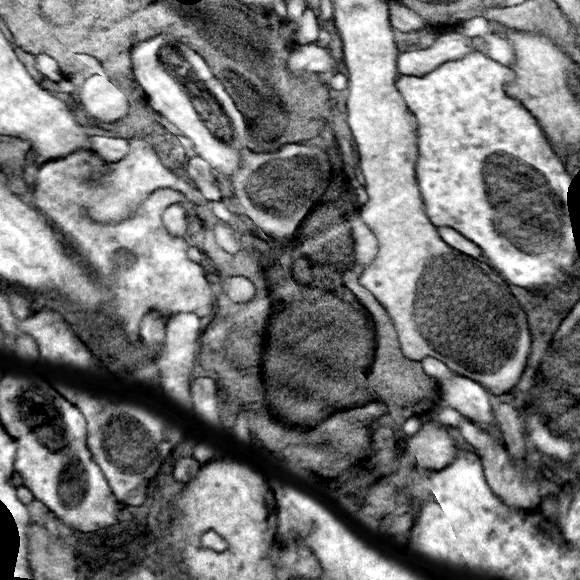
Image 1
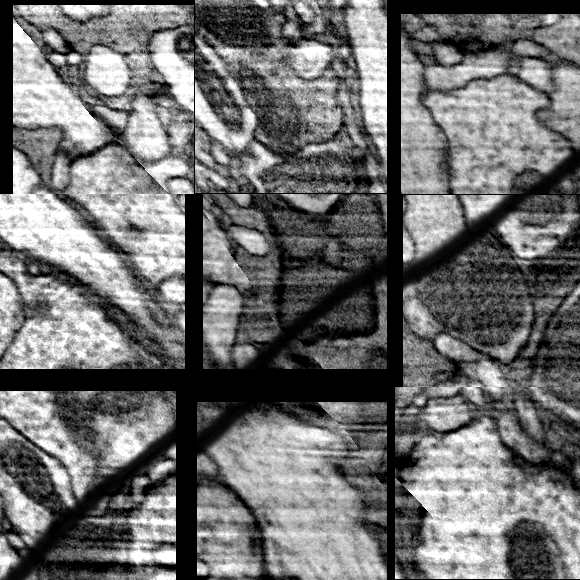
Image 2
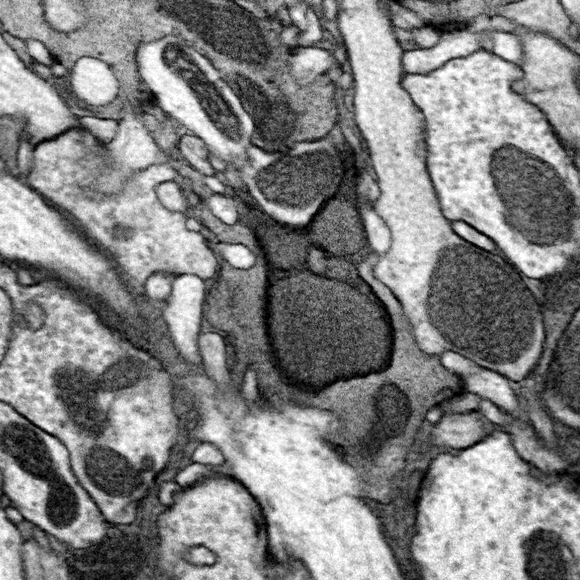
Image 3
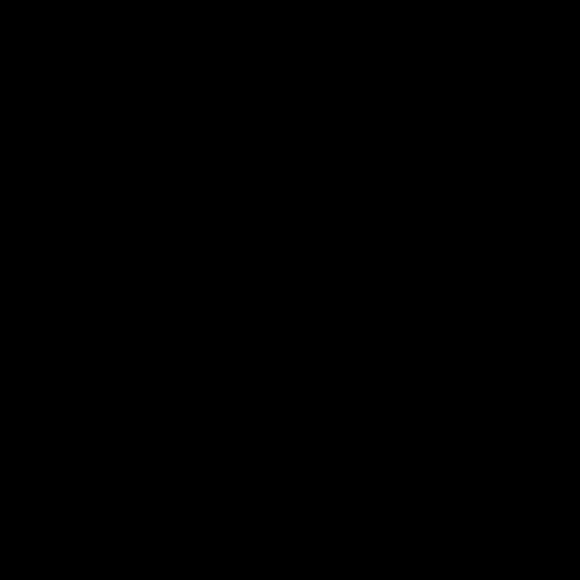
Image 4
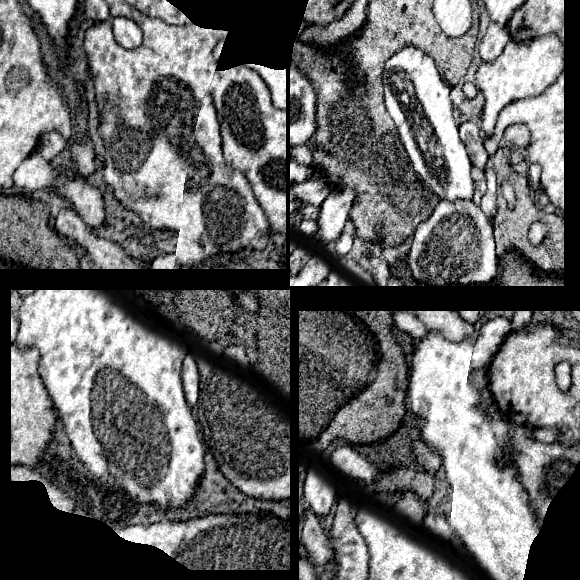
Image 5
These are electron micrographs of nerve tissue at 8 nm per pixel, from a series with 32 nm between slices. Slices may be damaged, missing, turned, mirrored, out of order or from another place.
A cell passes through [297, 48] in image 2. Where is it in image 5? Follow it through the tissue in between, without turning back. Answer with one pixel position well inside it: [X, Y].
[336, 210]

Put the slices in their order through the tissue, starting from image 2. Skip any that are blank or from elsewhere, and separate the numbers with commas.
2, 3, 1, 5

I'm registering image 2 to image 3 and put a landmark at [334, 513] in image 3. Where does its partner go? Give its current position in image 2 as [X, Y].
[331, 532]

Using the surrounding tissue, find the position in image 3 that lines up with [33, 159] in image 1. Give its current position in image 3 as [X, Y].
[25, 141]

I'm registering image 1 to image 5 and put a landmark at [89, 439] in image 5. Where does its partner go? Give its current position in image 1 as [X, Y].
[551, 176]

